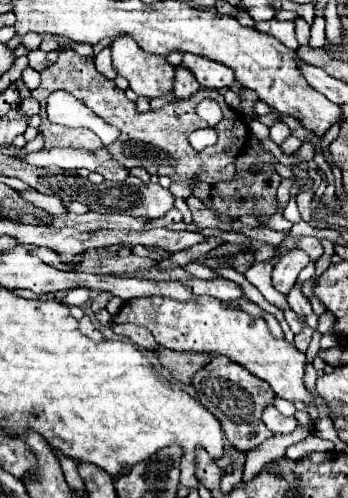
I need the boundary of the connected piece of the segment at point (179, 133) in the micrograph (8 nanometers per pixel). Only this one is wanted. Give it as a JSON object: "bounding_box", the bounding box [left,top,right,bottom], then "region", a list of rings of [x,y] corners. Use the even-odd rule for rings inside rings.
{"bounding_box":[31,51,249,185],"region":[[[61,51],[59,61],[53,63],[51,67],[47,67],[45,71],[41,71],[41,77],[43,77],[43,83],[41,83],[39,89],[31,91],[31,97],[35,97],[41,105],[39,115],[41,115],[43,123],[41,123],[39,131],[45,135],[45,147],[75,147],[75,149],[99,149],[99,147],[103,147],[101,139],[93,131],[89,131],[89,129],[67,129],[67,127],[51,123],[47,119],[47,113],[45,113],[47,97],[57,89],[65,89],[71,95],[77,95],[79,101],[83,101],[89,109],[93,109],[109,125],[119,127],[121,135],[107,149],[111,151],[111,155],[115,159],[123,161],[127,169],[145,167],[151,175],[167,175],[173,181],[197,179],[197,181],[203,181],[207,185],[215,185],[219,181],[231,181],[235,177],[235,159],[237,159],[239,151],[243,149],[249,133],[247,133],[245,119],[223,101],[223,95],[219,91],[199,89],[195,99],[187,99],[187,101],[177,99],[173,103],[167,103],[159,111],[139,113],[135,103],[127,99],[125,91],[121,91],[111,79],[107,79],[105,75],[101,75],[95,69],[93,57],[85,59],[75,51]],[[201,99],[219,101],[219,105],[223,109],[223,119],[221,119],[221,123],[215,125],[219,141],[213,147],[207,147],[201,153],[195,153],[193,147],[189,145],[187,137],[189,137],[191,131],[207,127],[207,121],[199,119],[197,113],[195,113],[195,107],[199,105]]]}

